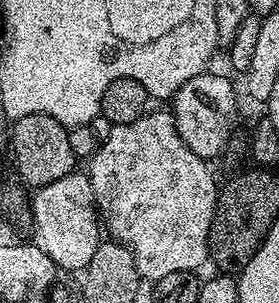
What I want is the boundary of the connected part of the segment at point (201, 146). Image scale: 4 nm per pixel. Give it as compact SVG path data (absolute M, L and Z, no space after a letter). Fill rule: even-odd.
M204 72L193 76L170 99L169 109L175 115L175 126L179 130L181 140L197 156L214 160L231 142L231 133L235 130L235 113L239 106L235 103L235 86L227 78L219 74Z

